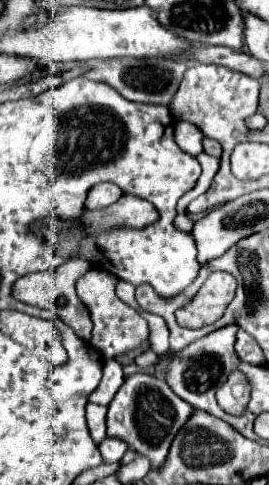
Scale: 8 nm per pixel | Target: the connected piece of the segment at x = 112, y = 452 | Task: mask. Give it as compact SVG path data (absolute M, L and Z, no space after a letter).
M107 437L107 439L99 445L99 451L101 451L101 457L103 457L105 463L117 463L117 461L125 455L127 445L125 445L123 441L119 441L119 439Z

